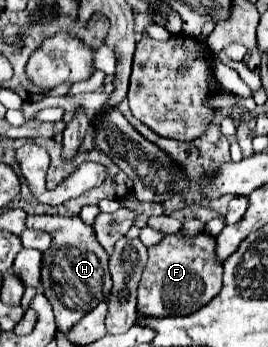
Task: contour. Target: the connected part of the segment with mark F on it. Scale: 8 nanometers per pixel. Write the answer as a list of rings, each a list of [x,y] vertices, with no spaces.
[[[181,234],[165,236],[157,246],[149,248],[149,260],[143,270],[139,282],[139,296],[137,296],[137,310],[149,316],[189,316],[209,304],[221,290],[221,274],[223,264],[215,256],[215,238],[209,234],[199,234],[195,238],[187,238]]]

